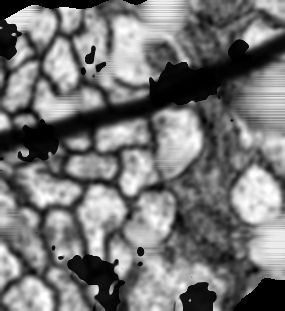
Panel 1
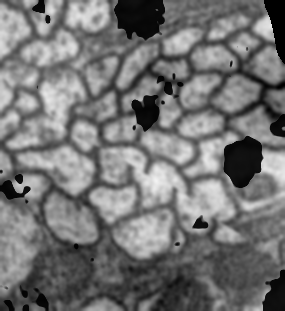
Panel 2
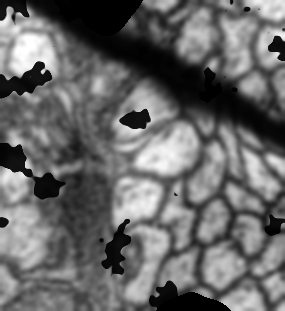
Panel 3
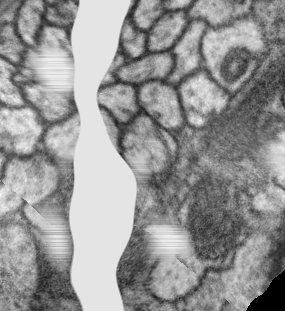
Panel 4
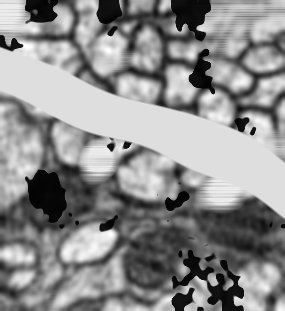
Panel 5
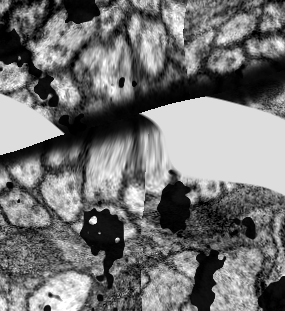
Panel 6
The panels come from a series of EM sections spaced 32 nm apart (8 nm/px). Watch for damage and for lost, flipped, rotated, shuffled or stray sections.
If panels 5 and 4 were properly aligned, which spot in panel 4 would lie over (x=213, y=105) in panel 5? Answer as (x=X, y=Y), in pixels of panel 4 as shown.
(x=152, y=98)

